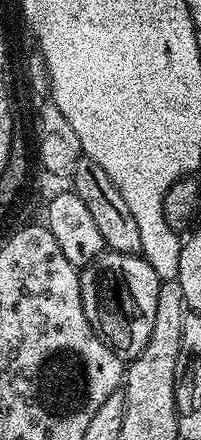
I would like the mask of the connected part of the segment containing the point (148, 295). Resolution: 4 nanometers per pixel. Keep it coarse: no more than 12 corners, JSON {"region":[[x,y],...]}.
{"region":[[106,250],[80,272],[86,318],[125,361],[149,343],[154,264]]}

